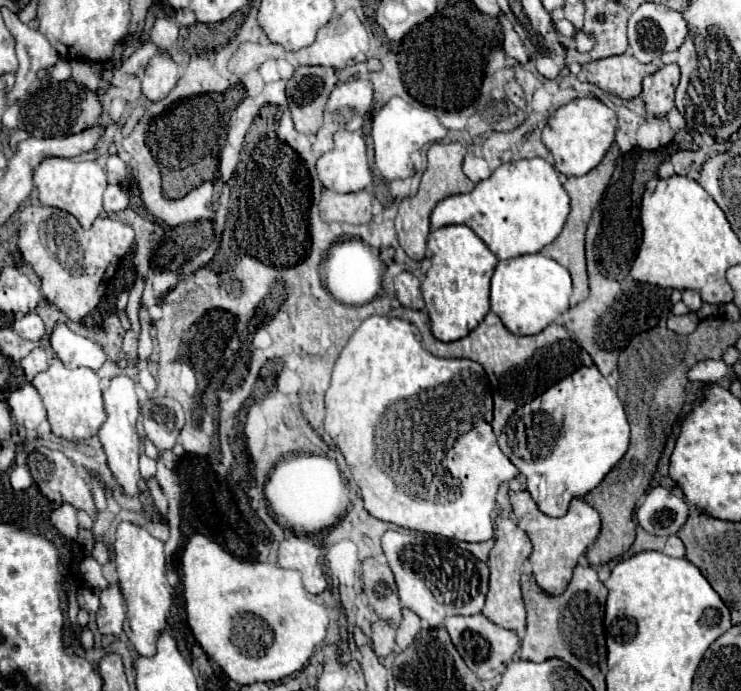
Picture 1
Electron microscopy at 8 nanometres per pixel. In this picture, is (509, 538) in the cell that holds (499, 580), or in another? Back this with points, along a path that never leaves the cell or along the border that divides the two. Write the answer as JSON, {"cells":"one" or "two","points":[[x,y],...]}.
{"cells":"one","points":[[513,561]]}

